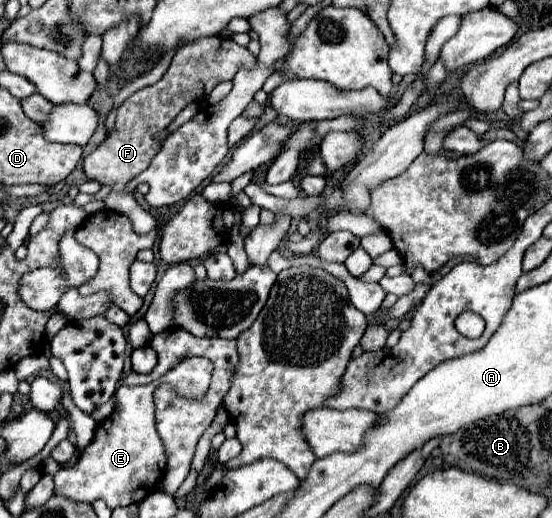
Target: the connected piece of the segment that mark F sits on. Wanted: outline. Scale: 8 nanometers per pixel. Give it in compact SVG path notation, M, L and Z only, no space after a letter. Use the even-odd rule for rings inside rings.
M219 36L201 38L191 45L181 47L175 53L171 67L167 69L161 81L133 93L117 109L115 131L83 163L89 179L95 179L103 185L111 185L111 193L107 195L107 207L123 215L129 215L137 231L153 229L155 219L151 221L149 213L147 213L147 221L143 221L143 215L139 219L133 219L133 195L123 193L127 183L133 177L137 177L141 171L145 171L151 159L161 149L161 145L153 141L153 135L157 131L163 131L189 103L207 97L217 83L231 81L237 69L253 69L253 65L257 65L257 59L245 47L237 45L230 38Z

